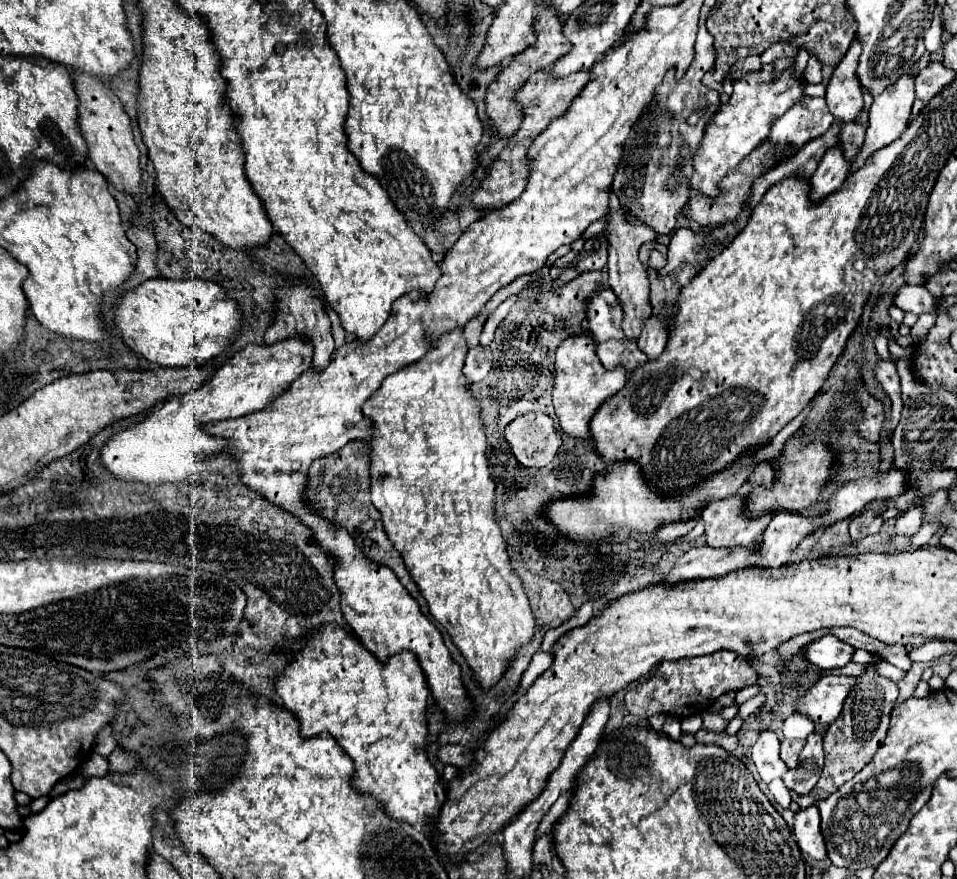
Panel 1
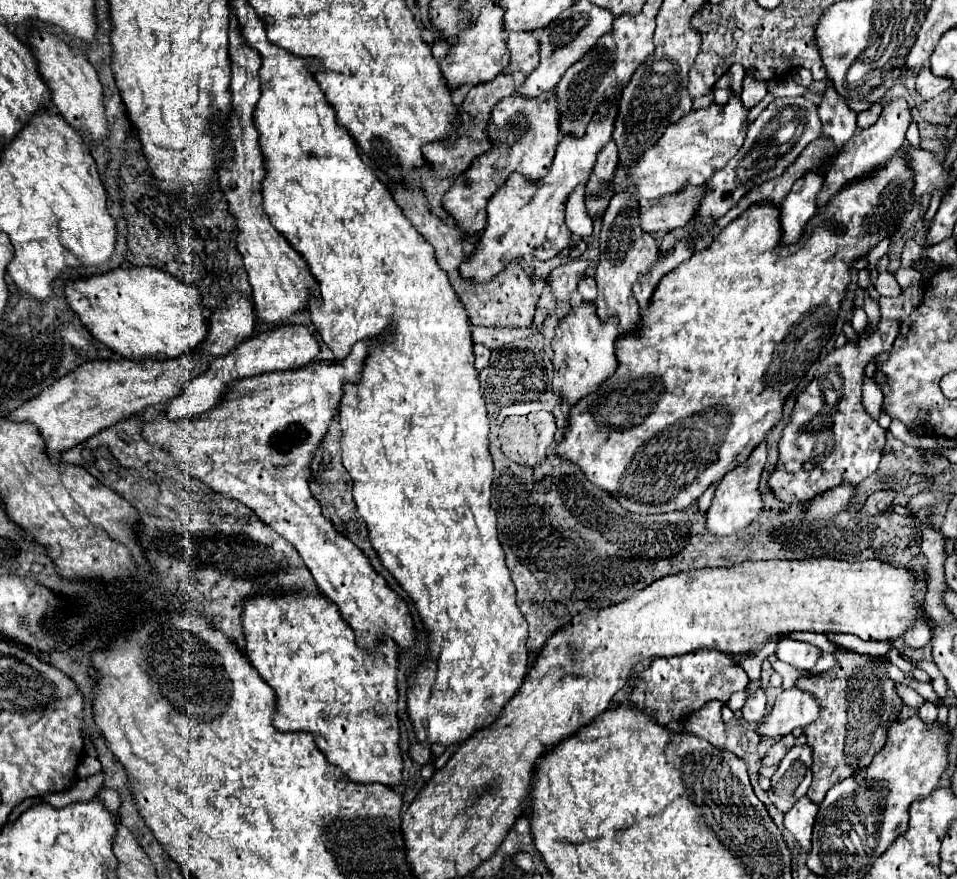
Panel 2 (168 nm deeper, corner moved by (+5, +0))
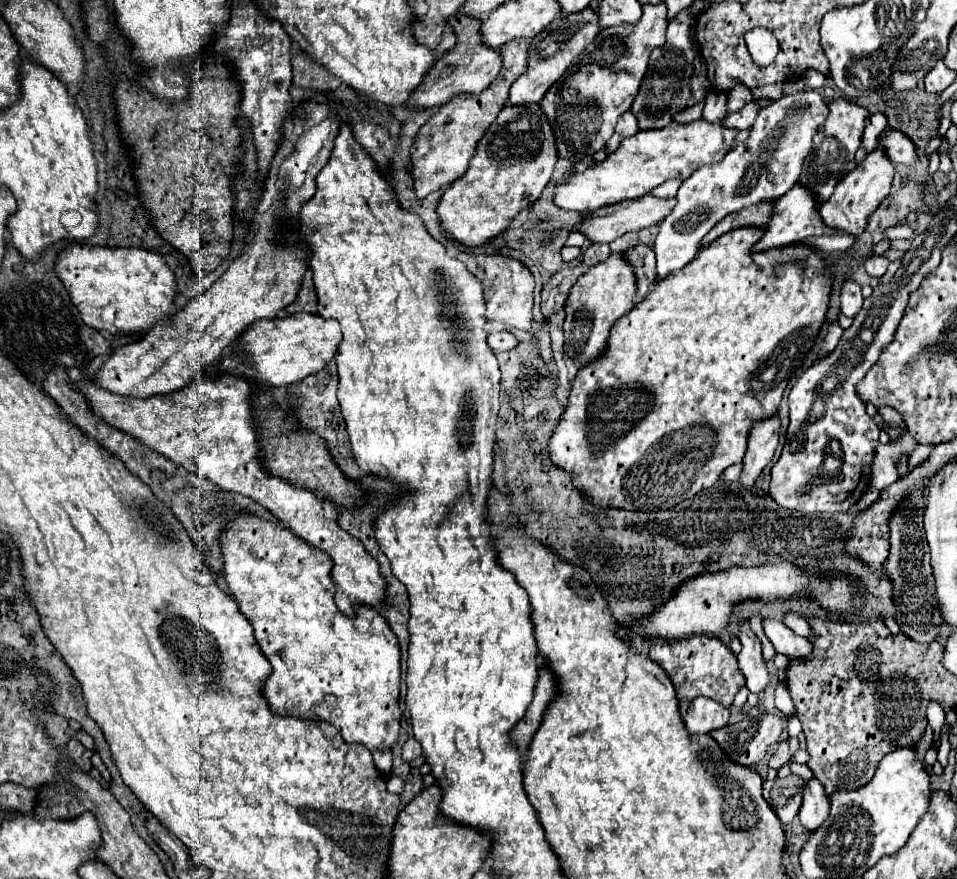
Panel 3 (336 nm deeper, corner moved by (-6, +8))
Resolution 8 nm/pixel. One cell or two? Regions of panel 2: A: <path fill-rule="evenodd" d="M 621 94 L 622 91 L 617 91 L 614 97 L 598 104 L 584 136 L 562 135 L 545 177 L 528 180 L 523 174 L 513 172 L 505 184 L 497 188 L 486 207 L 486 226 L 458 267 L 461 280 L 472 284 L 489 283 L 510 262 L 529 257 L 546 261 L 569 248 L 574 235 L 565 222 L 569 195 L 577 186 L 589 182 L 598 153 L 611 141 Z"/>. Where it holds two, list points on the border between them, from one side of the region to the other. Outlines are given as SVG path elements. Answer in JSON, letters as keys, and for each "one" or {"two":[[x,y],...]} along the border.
{"A":"one"}

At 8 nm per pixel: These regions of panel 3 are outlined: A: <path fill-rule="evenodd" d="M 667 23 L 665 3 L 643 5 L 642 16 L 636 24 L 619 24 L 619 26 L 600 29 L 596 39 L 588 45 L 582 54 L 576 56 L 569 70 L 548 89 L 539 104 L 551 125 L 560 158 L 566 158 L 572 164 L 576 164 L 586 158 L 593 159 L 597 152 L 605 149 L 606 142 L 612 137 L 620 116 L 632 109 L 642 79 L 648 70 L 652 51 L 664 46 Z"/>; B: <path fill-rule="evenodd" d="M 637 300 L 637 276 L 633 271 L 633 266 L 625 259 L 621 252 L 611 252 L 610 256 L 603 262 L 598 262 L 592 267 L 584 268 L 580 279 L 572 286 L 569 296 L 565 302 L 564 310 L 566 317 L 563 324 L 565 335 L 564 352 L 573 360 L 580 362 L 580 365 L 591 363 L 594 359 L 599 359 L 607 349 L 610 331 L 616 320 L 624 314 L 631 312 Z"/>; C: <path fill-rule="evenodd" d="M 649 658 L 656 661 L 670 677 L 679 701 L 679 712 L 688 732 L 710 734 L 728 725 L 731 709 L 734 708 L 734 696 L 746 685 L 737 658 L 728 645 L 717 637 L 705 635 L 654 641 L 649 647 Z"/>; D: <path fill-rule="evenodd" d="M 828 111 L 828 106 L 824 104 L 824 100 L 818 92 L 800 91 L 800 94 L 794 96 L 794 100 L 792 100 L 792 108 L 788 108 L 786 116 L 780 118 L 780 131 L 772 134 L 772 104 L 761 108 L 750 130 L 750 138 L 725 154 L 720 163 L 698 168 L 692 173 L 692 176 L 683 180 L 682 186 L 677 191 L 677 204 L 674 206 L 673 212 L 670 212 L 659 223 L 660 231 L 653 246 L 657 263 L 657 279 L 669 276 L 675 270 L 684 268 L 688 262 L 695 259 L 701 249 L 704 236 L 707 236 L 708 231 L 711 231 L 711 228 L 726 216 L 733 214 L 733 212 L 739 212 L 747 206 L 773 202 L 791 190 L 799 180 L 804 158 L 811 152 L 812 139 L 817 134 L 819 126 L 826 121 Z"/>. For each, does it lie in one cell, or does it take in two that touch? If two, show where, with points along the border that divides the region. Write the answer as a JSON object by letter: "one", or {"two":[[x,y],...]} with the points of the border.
{"A":"one","B":"one","C":{"two":[[730,710],[710,697],[700,695],[688,705],[683,717]]},"D":"one"}

